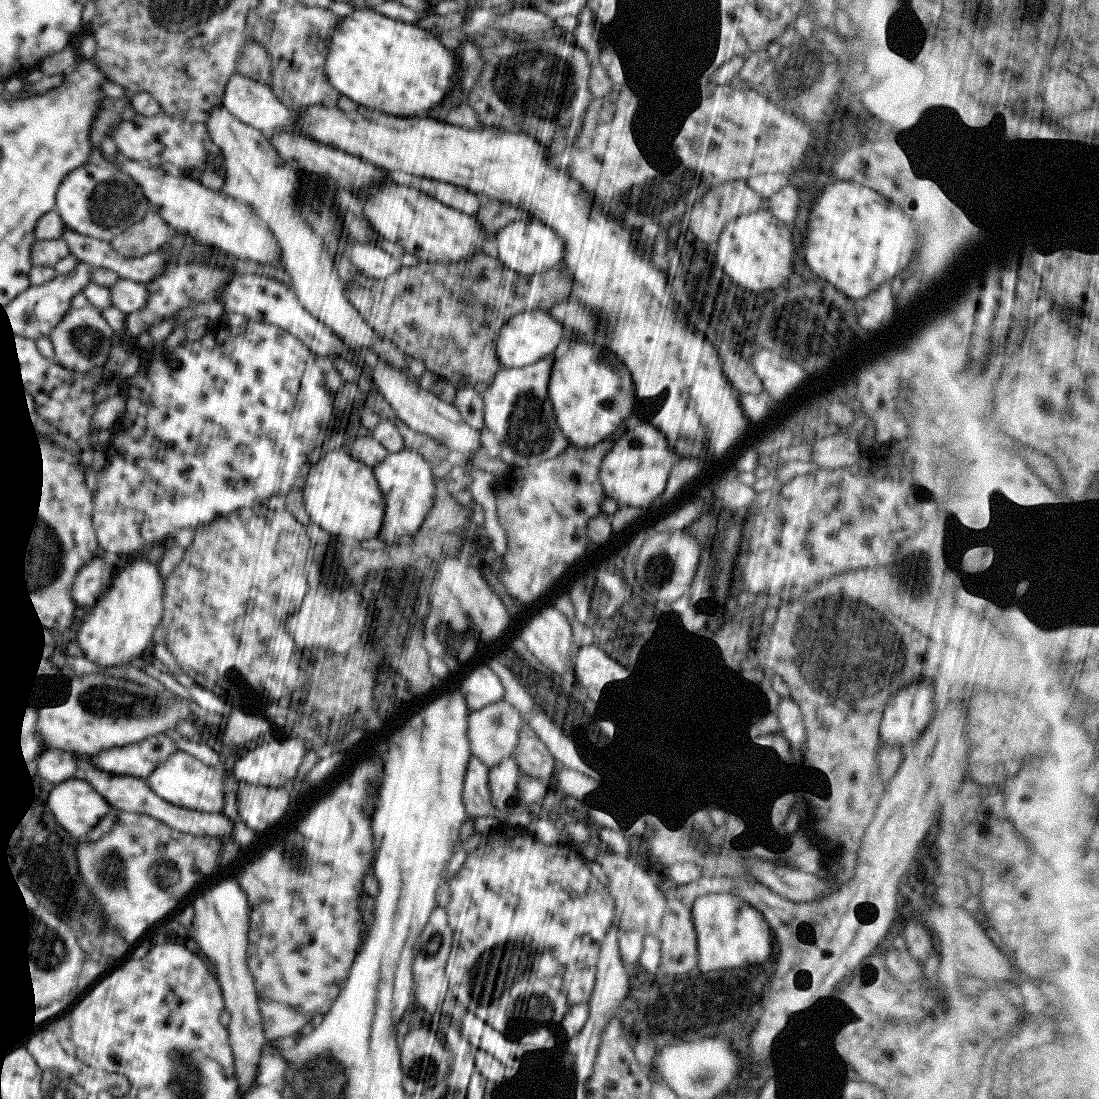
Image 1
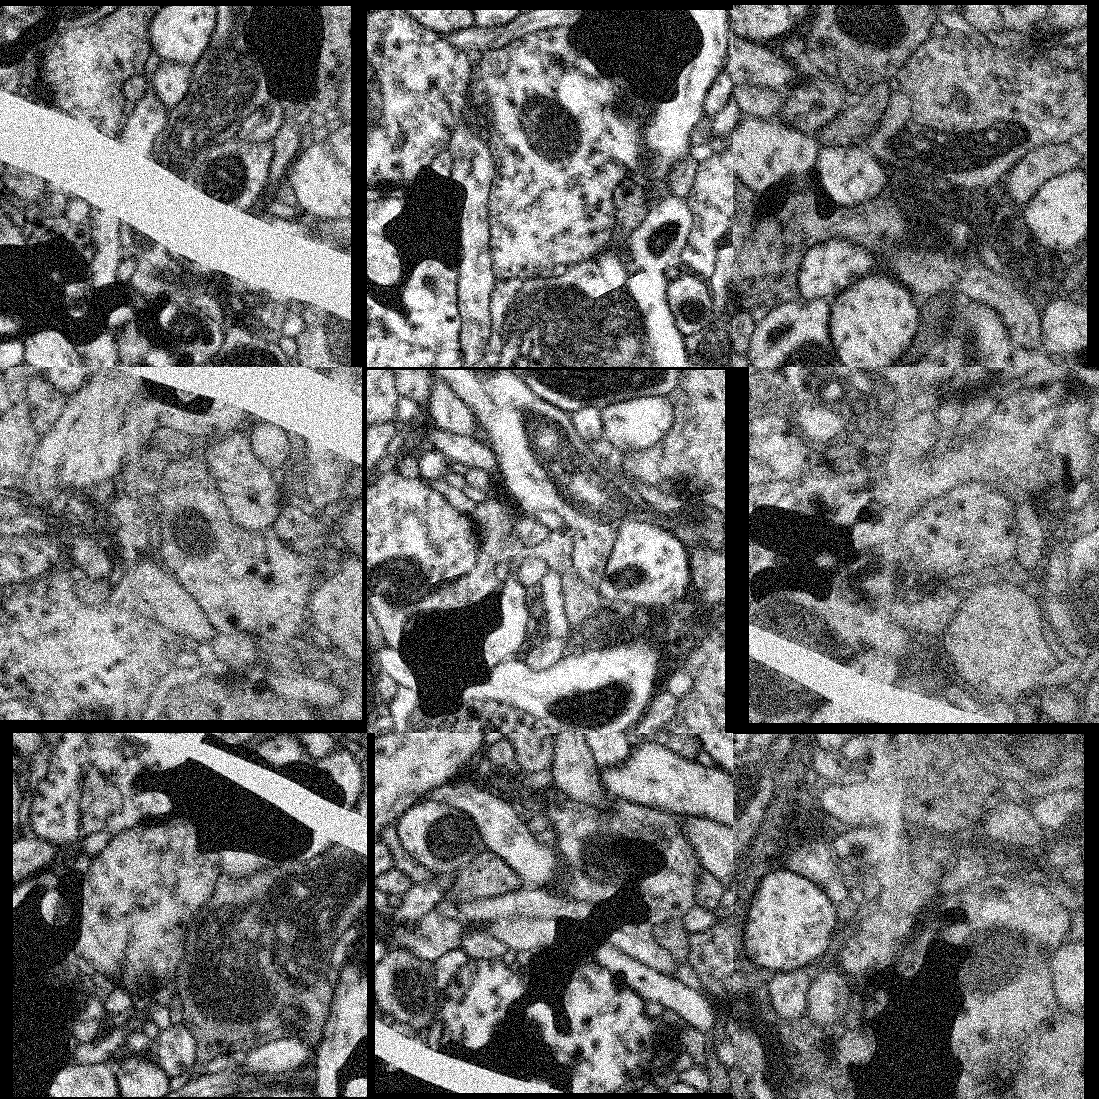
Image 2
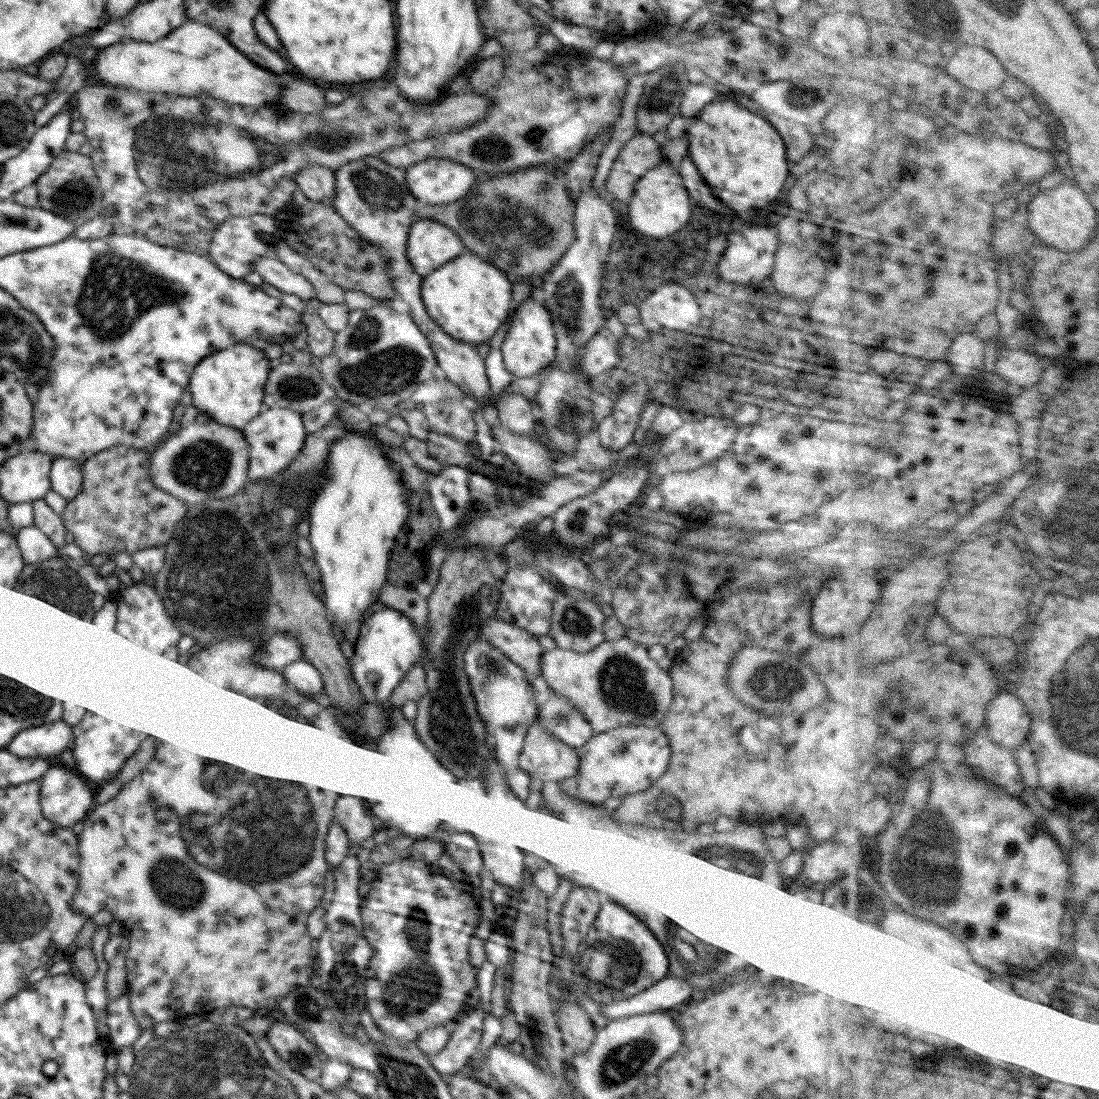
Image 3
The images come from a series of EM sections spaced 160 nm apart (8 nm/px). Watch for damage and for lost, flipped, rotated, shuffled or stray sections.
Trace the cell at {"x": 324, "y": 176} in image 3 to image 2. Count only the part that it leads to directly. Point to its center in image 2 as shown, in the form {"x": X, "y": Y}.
{"x": 721, "y": 850}

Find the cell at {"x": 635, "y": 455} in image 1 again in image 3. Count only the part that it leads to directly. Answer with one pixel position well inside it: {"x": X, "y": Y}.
{"x": 530, "y": 346}

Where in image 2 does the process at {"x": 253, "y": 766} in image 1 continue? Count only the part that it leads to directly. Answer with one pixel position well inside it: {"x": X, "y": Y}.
{"x": 175, "y": 1051}

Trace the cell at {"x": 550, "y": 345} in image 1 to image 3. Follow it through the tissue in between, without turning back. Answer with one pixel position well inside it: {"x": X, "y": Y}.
{"x": 432, "y": 245}

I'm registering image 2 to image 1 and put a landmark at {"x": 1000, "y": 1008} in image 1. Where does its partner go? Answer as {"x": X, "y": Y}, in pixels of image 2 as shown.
{"x": 171, "y": 643}

